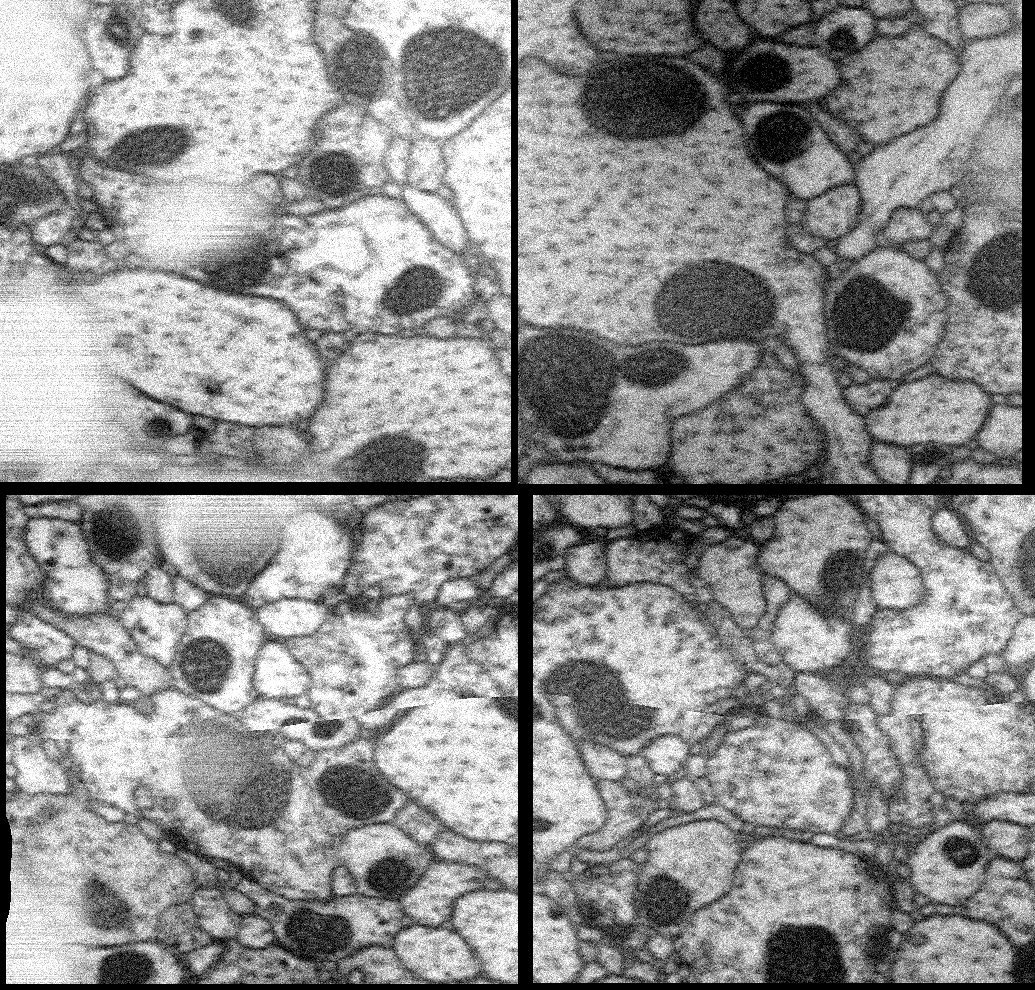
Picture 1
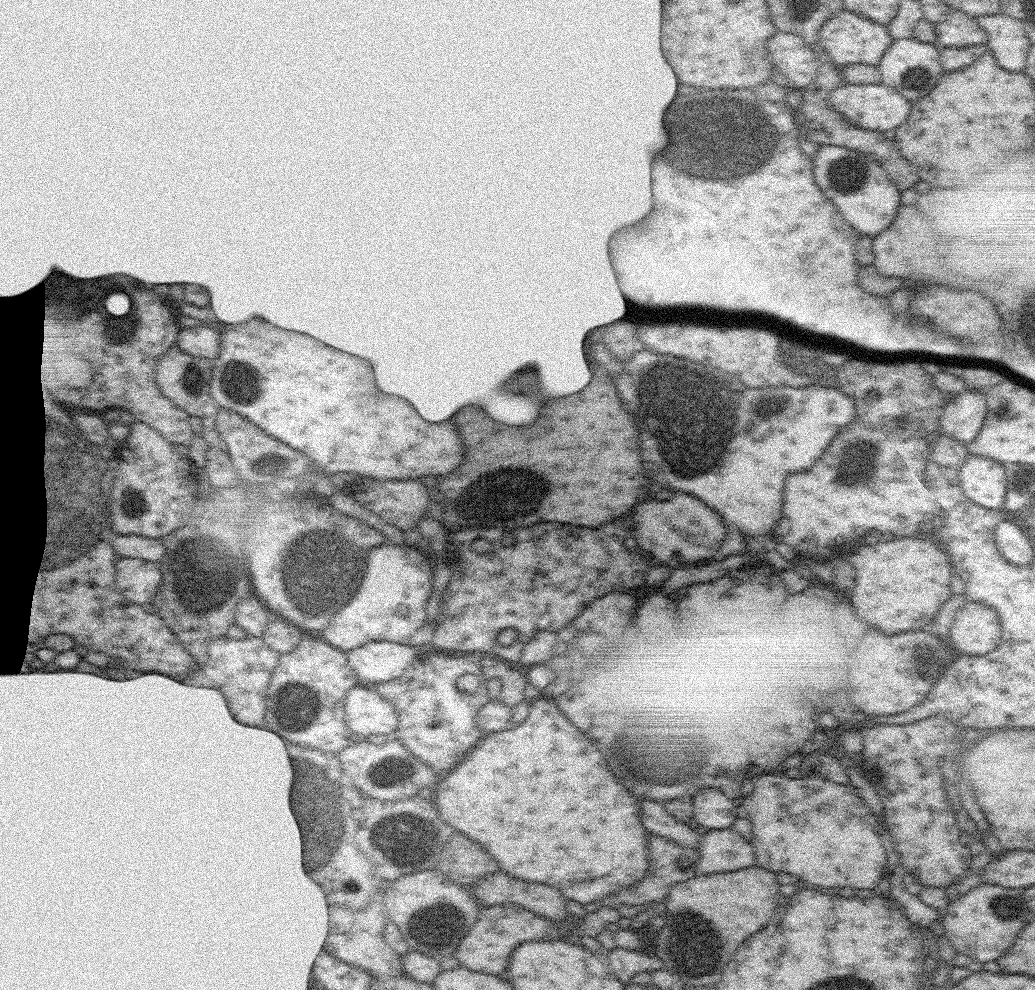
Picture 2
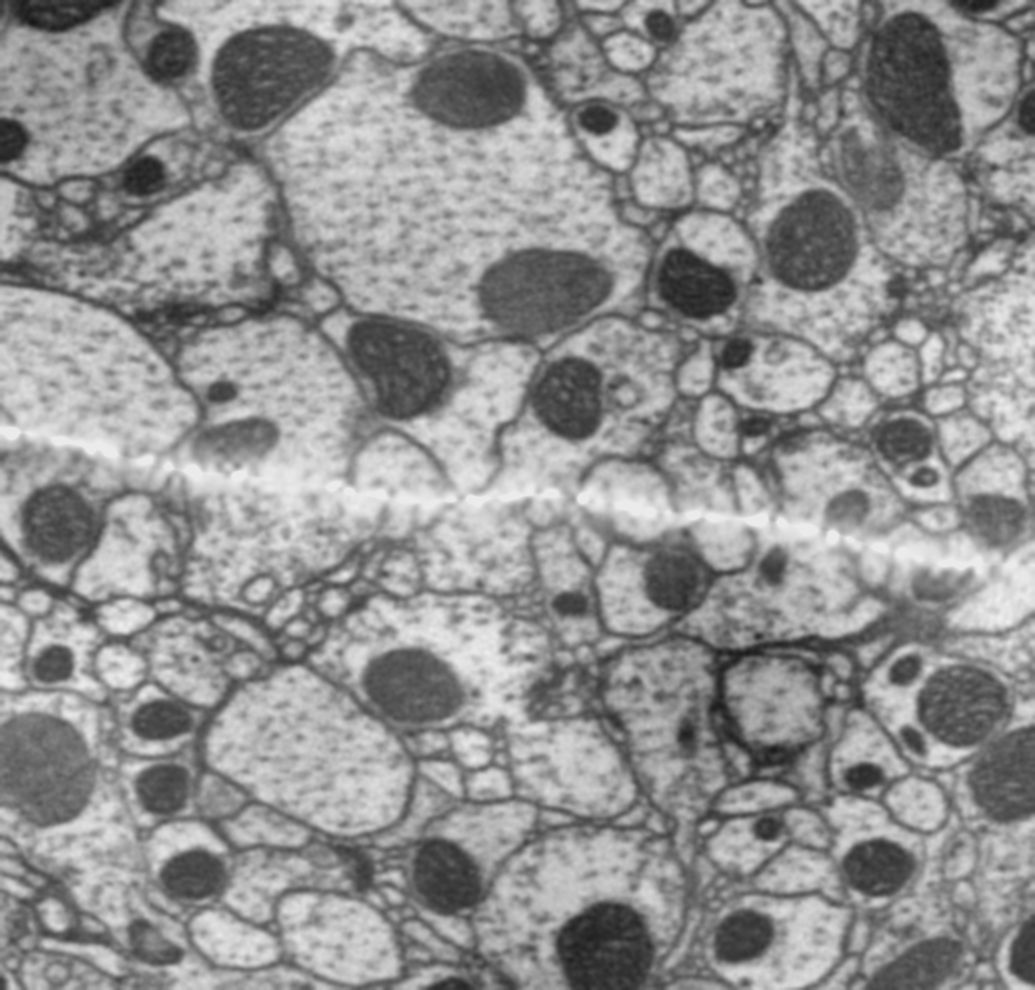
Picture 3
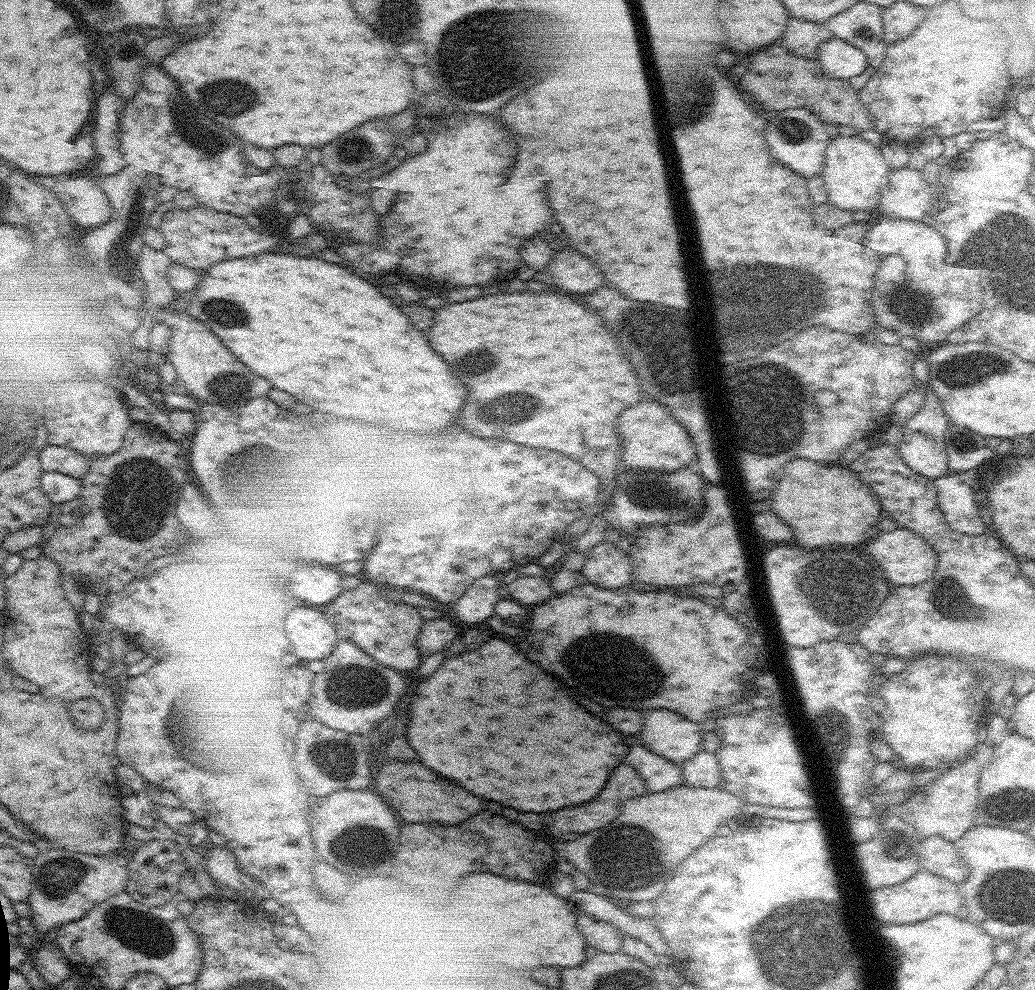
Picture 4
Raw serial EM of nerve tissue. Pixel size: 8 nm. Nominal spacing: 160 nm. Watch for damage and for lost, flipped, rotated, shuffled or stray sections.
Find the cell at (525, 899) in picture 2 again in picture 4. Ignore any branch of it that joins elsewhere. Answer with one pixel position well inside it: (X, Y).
(420, 797)

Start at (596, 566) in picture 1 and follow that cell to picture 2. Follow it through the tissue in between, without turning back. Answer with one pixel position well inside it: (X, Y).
(656, 618)

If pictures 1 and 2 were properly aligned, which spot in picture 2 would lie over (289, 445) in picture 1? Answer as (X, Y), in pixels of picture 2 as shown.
(394, 491)

